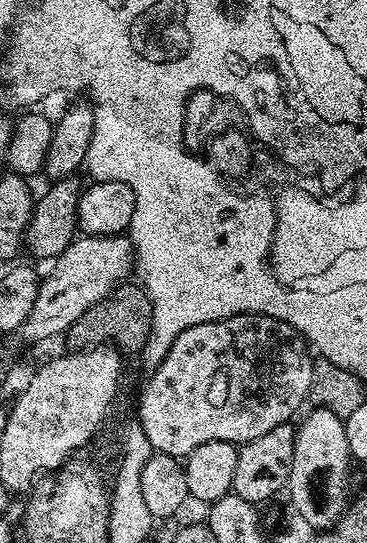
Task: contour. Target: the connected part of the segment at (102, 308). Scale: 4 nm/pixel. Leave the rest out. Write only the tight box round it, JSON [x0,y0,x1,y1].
[66,281,152,353]

